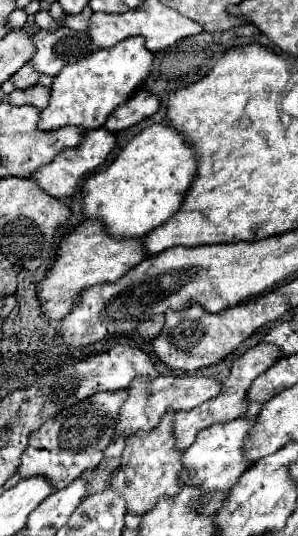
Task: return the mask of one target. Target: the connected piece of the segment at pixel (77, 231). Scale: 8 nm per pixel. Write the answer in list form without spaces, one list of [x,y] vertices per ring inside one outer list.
[[[84,220],[80,226],[64,234],[56,250],[56,260],[52,262],[44,280],[36,286],[36,296],[40,300],[44,318],[62,320],[78,302],[78,296],[84,288],[118,280],[146,258],[148,254],[142,248],[142,240],[110,240],[108,236],[104,236],[102,224],[98,224],[96,220]]]

